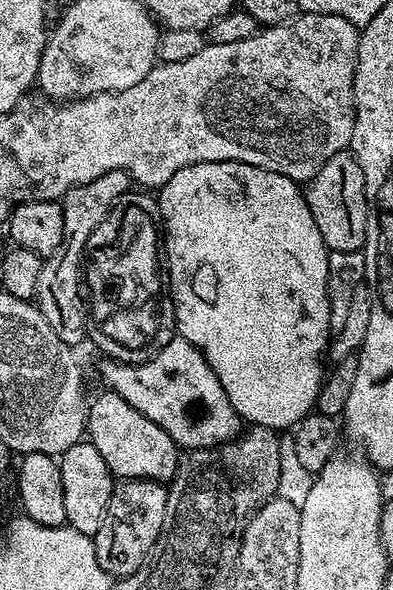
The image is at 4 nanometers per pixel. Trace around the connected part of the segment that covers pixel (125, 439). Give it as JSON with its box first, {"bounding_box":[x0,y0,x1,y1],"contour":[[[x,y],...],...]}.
{"bounding_box":[86,390,181,481],"contour":[[[104,390],[96,401],[86,408],[86,436],[98,454],[106,458],[106,466],[113,477],[125,480],[158,480],[171,481],[180,463],[181,453],[178,446],[146,414],[138,414],[130,402],[123,400],[118,394]]]}

